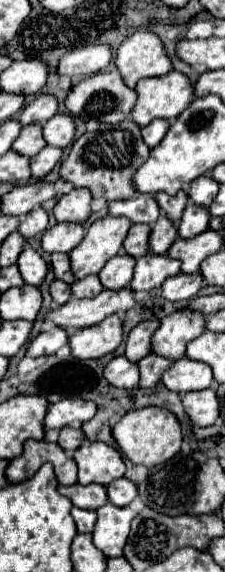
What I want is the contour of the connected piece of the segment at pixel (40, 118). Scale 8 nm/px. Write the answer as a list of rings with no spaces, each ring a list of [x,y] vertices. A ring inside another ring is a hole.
[[[39,94],[33,98],[31,104],[27,104],[17,120],[25,126],[25,124],[45,124],[51,116],[57,114],[57,108],[59,108],[59,102],[55,96],[51,94]]]

